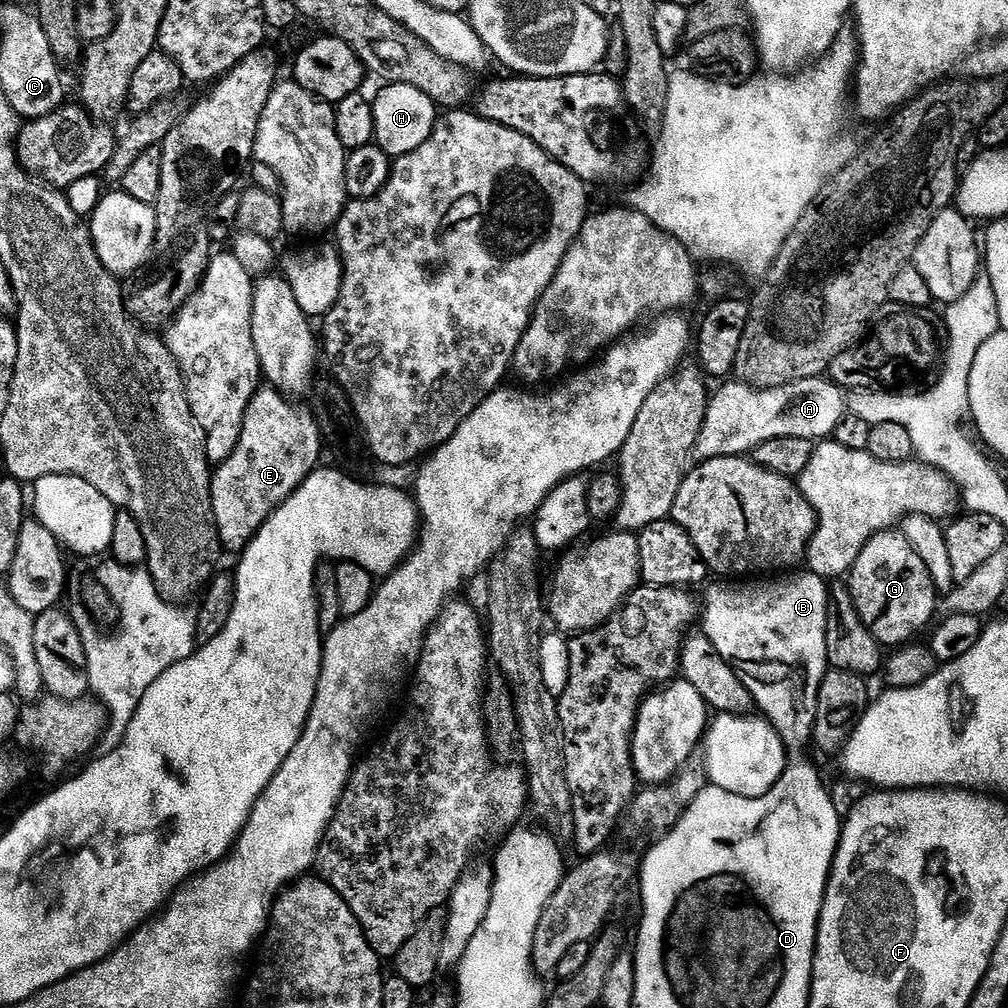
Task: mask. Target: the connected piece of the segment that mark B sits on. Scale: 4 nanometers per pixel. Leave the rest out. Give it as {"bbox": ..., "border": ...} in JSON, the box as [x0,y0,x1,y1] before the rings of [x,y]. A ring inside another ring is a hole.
{"bbox":[702,570,830,692],"border":[[[804,570],[801,571],[801,576],[796,576],[793,580],[788,580],[785,584],[768,584],[765,588],[755,588],[754,585],[748,584],[752,582],[720,582],[724,584],[716,584],[712,589],[708,592],[708,604],[706,600],[706,607],[702,612],[702,624],[704,620],[704,628],[702,628],[703,635],[708,637],[708,640],[713,644],[714,650],[717,651],[718,654],[722,656],[724,660],[731,662],[745,677],[747,677],[747,685],[750,692],[753,692],[755,688],[819,688],[822,686],[823,678],[826,672],[828,672],[830,665],[828,662],[828,655],[826,654],[826,634],[828,633],[828,606],[830,603],[830,588],[826,583],[825,577],[823,576],[815,576],[813,572]]]}

